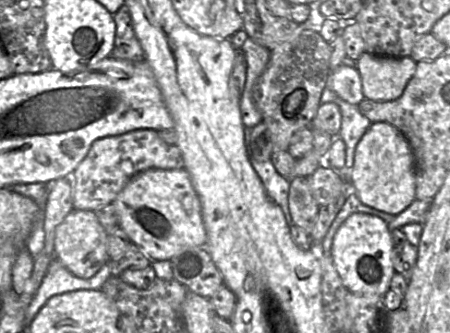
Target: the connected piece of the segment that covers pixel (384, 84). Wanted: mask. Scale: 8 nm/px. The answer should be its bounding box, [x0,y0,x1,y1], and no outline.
[357,52,417,101]

